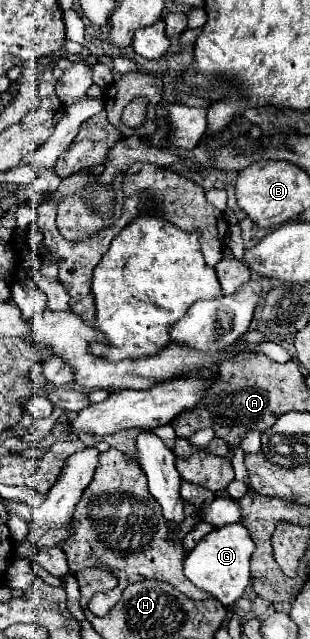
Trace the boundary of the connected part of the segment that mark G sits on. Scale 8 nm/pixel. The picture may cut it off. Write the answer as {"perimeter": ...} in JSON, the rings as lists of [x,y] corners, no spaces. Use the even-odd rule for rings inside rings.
{"perimeter":[[[243,525],[219,527],[219,529],[211,531],[209,535],[205,535],[189,551],[189,555],[185,557],[185,563],[183,563],[185,577],[193,585],[203,589],[211,597],[215,597],[219,603],[229,607],[243,595],[245,587],[251,583],[249,559],[253,555],[253,549],[255,549],[255,545],[253,545],[253,541],[251,541],[251,537]]]}

